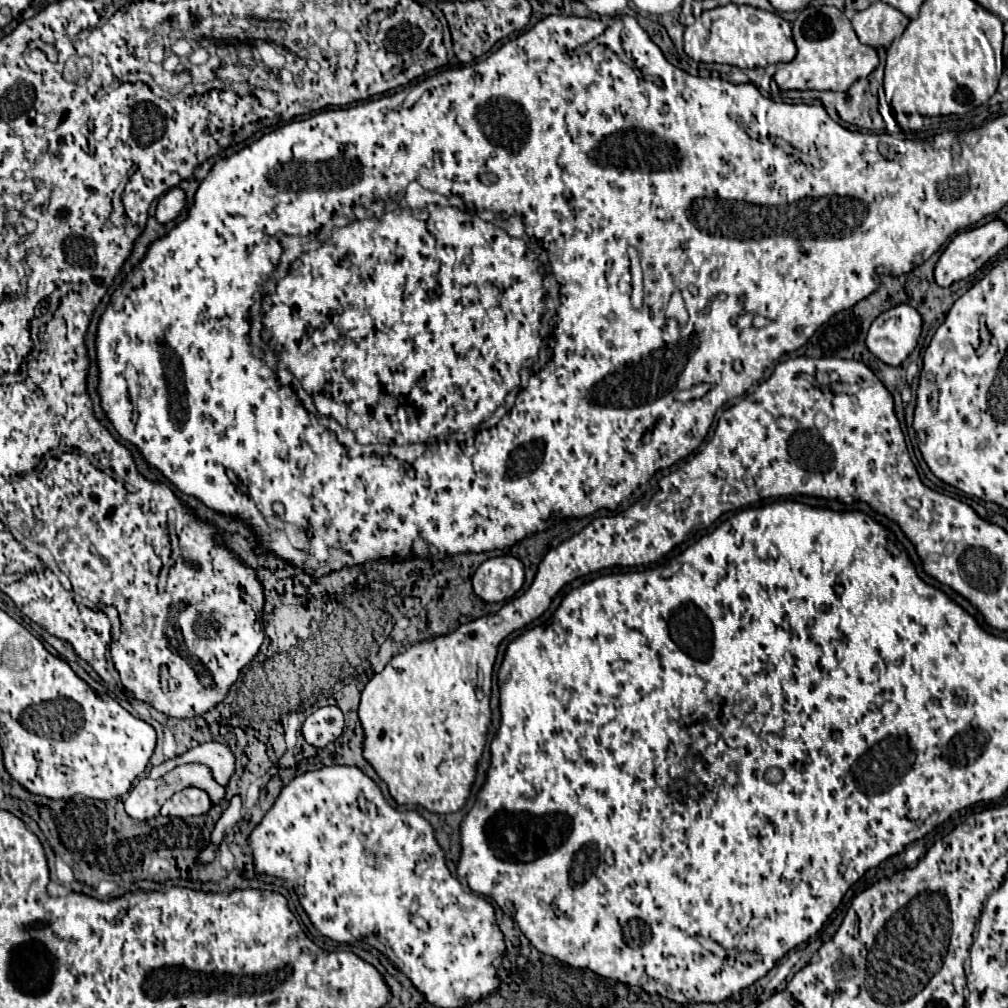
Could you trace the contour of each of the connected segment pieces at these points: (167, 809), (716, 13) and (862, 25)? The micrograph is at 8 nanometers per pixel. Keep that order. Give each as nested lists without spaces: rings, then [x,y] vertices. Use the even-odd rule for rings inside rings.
[[[190,787],[190,789],[176,793],[174,797],[170,797],[162,805],[160,815],[186,819],[186,817],[192,817],[192,815],[204,815],[204,813],[208,813],[208,809],[210,809],[208,795],[200,789],[196,789],[196,787]]]
[[[734,3],[704,11],[694,25],[686,27],[684,51],[690,59],[700,63],[726,63],[740,69],[766,67],[770,63],[788,63],[796,57],[796,45],[788,21],[776,13]],[[752,15],[756,17],[754,23],[750,21]]]
[[[876,1],[852,17],[852,27],[864,45],[890,47],[890,43],[904,33],[908,21],[898,9]]]

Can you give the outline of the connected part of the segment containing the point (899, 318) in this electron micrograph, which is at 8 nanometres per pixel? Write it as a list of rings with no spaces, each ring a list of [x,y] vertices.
[[[897,305],[878,315],[868,331],[866,345],[884,363],[900,365],[914,351],[920,333],[920,313],[910,305]]]

